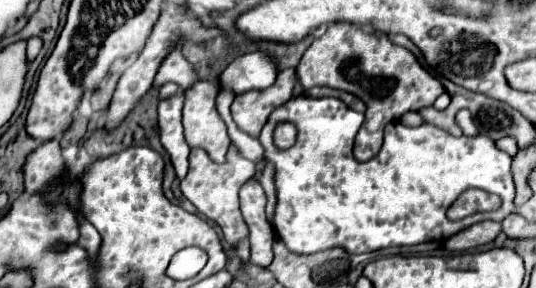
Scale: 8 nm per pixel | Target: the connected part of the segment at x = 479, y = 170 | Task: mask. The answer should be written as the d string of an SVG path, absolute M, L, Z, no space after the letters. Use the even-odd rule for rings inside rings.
M302 94L302 96L298 96L298 98L288 100L286 104L278 106L278 108L270 114L268 122L264 124L264 128L262 128L258 140L260 140L262 148L264 148L264 160L268 160L268 162L274 164L276 208L274 208L274 220L272 220L272 222L274 222L276 234L280 234L280 240L284 242L284 246L286 246L292 254L314 254L314 252L322 252L322 250L328 250L328 248L344 248L344 250L348 250L348 254L364 254L364 252L374 252L374 250L380 250L380 248L390 248L390 246L412 246L412 244L422 244L422 242L428 242L428 240L446 240L446 238L450 238L450 234L456 234L458 230L462 230L462 228L466 228L466 226L470 226L470 224L474 224L474 222L478 222L478 220L498 220L498 222L500 222L506 214L516 212L516 208L514 208L514 204L512 204L512 200L514 200L514 182L512 182L512 174L510 174L510 156L508 156L506 152L498 150L492 138L482 136L482 134L480 134L480 136L460 136L460 138L454 138L454 136L450 136L446 130L440 130L440 128L436 128L436 126L432 126L432 124L422 124L422 126L418 126L418 128L408 128L408 126L404 126L402 122L390 122L390 124L386 124L386 128L384 128L384 144L382 144L380 152L378 152L372 160L368 160L368 162L358 162L358 160L354 160L354 156L352 156L352 144L354 144L354 136L356 136L358 128L362 126L362 122L364 122L364 116L362 116L360 112L354 112L352 108L348 108L348 106L346 106L342 100L338 100L338 98L310 98L310 96L304 96L304 94ZM284 120L292 122L292 124L298 128L298 140L296 140L296 144L294 144L292 148L288 148L288 150L276 150L276 148L272 146L272 130L274 130L274 124L276 124L276 122L284 122ZM468 188L482 188L482 190L486 190L486 192L492 192L492 194L500 196L502 206L500 206L498 210L494 210L494 212L472 214L472 216L462 218L462 220L456 220L456 222L448 220L448 216L446 216L448 206L460 196L460 192L464 192L464 190L468 190Z

